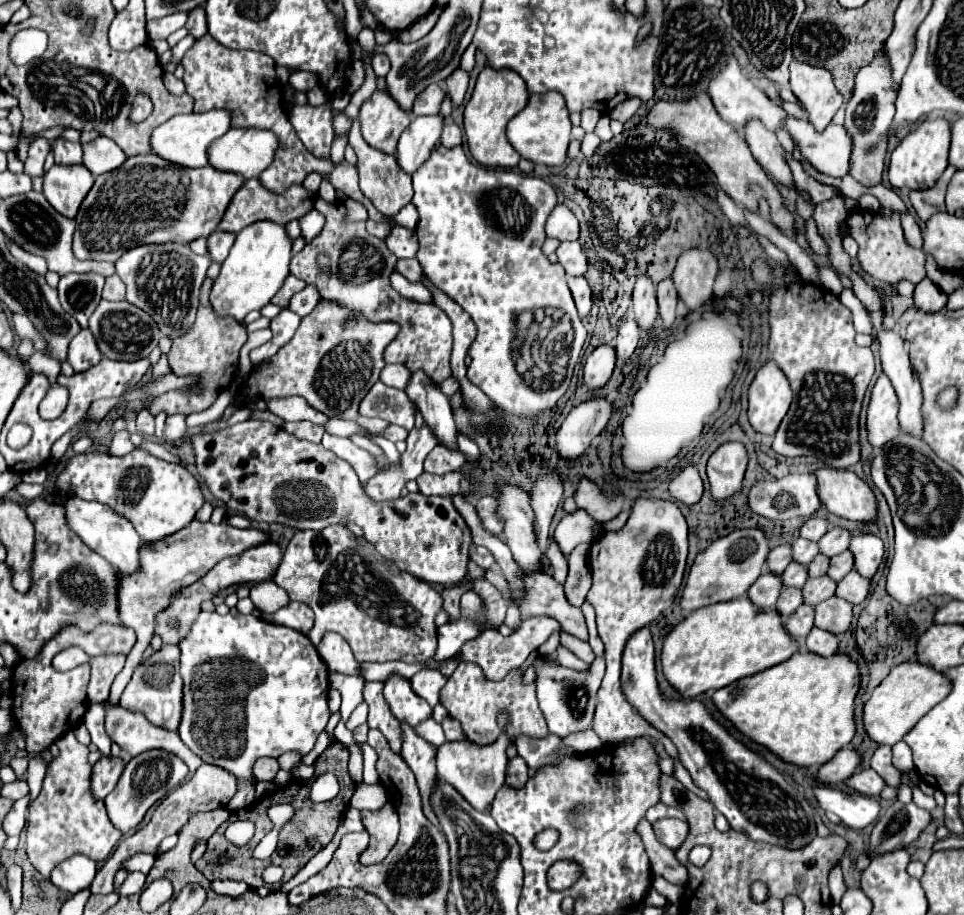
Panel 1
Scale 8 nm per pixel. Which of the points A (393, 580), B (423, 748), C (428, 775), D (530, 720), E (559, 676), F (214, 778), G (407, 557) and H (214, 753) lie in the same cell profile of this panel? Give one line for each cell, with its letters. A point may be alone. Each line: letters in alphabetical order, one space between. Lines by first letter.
A
B C
D
E
F
G
H

